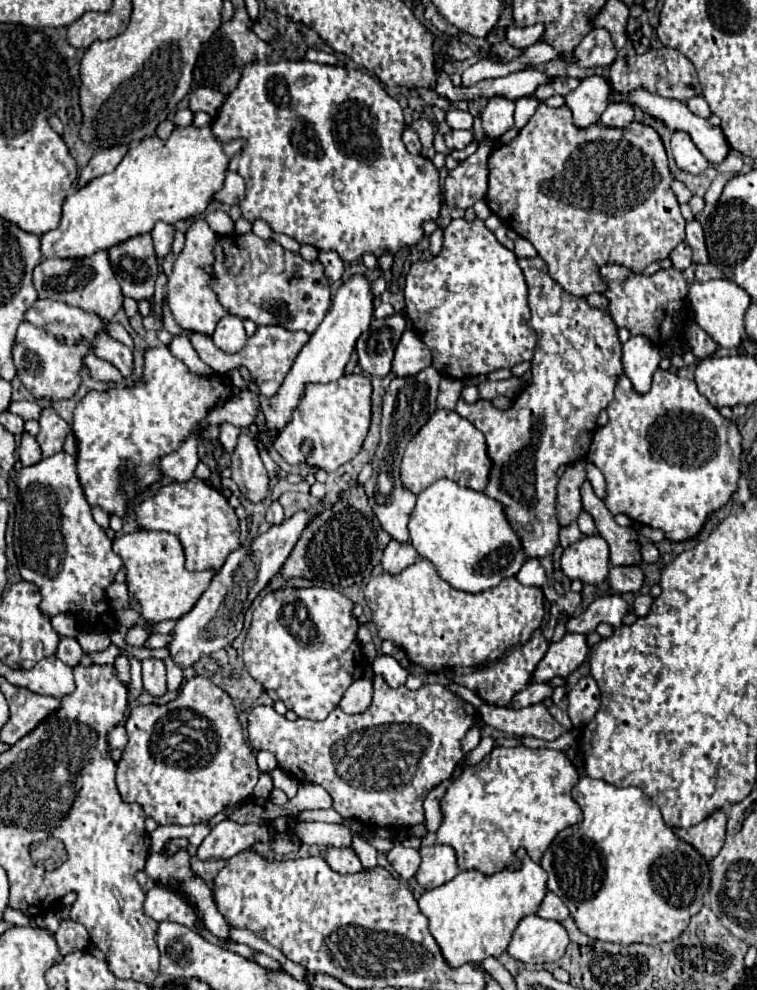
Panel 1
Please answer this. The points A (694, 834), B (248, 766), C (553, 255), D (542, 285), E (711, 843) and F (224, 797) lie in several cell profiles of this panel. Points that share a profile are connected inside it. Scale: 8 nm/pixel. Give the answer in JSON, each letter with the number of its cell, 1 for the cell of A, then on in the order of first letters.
{"A":1,"B":2,"C":3,"D":4,"E":1,"F":2}

